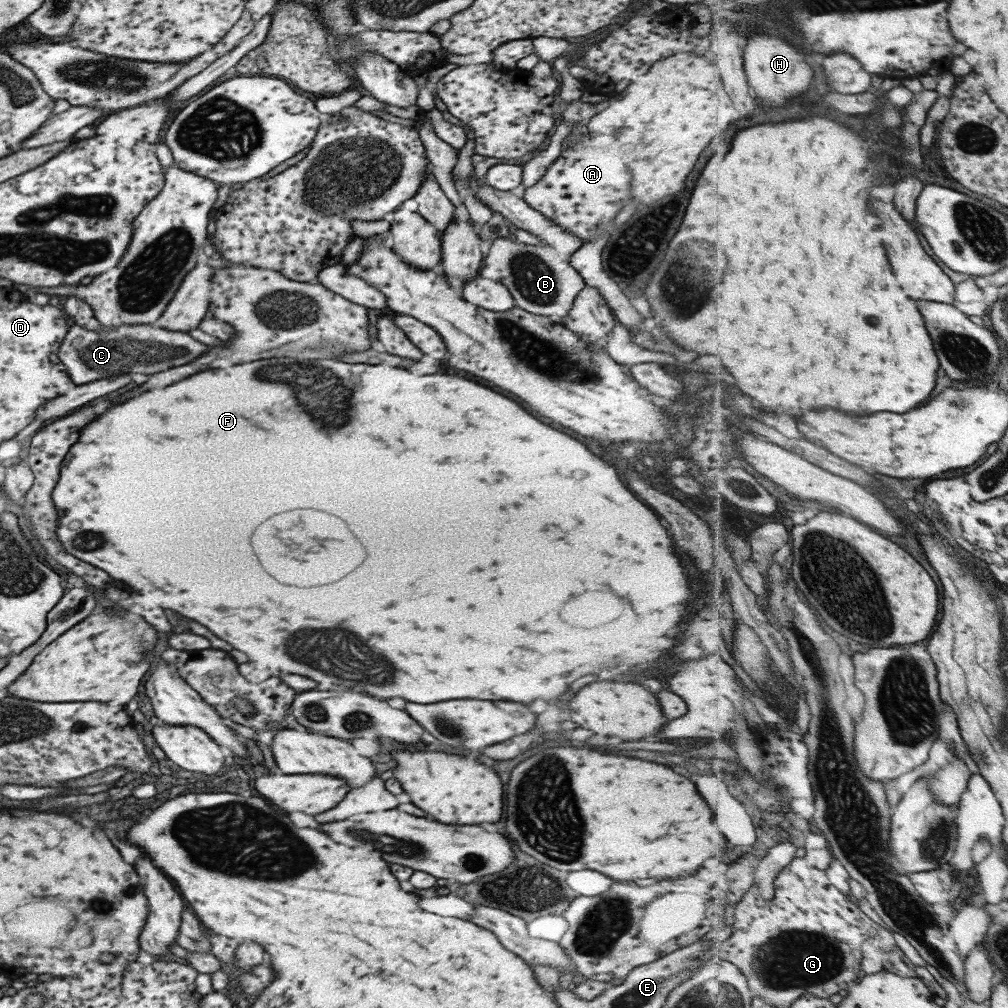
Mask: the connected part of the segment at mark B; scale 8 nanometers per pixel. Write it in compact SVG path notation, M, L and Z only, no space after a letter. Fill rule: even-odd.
M508 237L493 240L488 255L484 258L484 262L481 262L479 277L497 280L503 284L514 296L516 307L535 315L558 320L568 316L575 298L586 285L575 267L562 260L560 256L556 256L550 248L520 243Z

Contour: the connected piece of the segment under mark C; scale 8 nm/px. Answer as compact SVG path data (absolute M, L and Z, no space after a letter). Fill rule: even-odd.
M72 323L59 350L58 358L66 365L74 384L83 385L121 374L129 374L137 380L143 380L162 372L162 368L152 368L152 362L164 364L166 368L182 366L204 354L208 346L200 344L198 340L192 340L189 332L158 328L154 324L102 327L101 331L96 332ZM130 358L132 362L128 362Z

